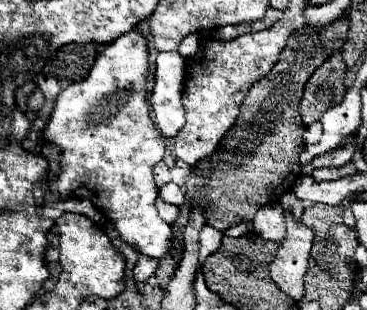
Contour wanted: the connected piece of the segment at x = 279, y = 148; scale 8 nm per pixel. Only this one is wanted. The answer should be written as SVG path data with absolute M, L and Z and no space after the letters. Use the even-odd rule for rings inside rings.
M342 16L334 24L314 30L310 26L304 26L296 30L286 48L280 54L278 64L272 68L270 74L266 74L258 84L250 88L242 102L242 112L228 132L228 136L222 140L214 156L202 160L196 168L196 172L186 182L186 204L180 208L180 220L174 222L174 256L160 260L156 278L162 290L166 290L166 284L172 280L172 272L178 268L178 262L182 258L184 248L184 226L190 218L190 206L192 202L200 202L206 206L208 222L216 222L218 230L228 230L242 222L252 222L258 208L264 204L276 204L278 198L292 190L294 182L300 178L300 152L304 150L302 134L304 134L304 122L298 112L298 102L302 98L304 84L314 74L314 70L336 50L342 48L348 32L348 20Z

